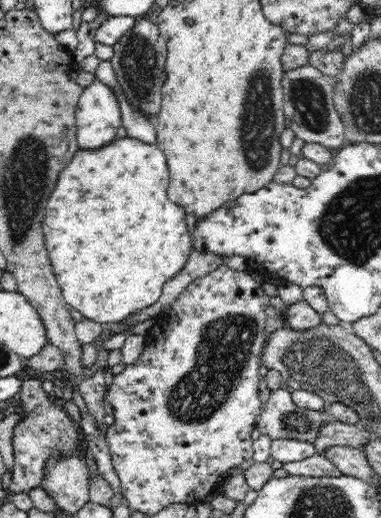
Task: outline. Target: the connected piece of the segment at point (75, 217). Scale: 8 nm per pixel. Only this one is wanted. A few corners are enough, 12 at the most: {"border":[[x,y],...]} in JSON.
{"border":[[156,145],[82,149],[42,220],[64,302],[108,326],[193,252]]}

